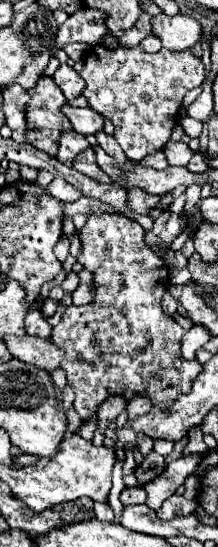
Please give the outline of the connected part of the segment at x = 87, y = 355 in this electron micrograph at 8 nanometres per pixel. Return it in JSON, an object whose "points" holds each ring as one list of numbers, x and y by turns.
{"points":[[118,213,86,215,86,225,78,231,82,239,82,251,78,261,84,269,94,273,96,297,86,307,68,307,60,323,52,329,52,343,64,349,64,371,68,375,68,385,74,389,74,409,82,421,96,417,98,407,112,395,132,401,136,395,148,397,152,403,170,407,178,395,192,391,192,381,202,373,198,361,186,361,180,353,180,339,184,329,160,307,162,293,168,287,168,267,158,255,144,243,144,229,134,219]]}

